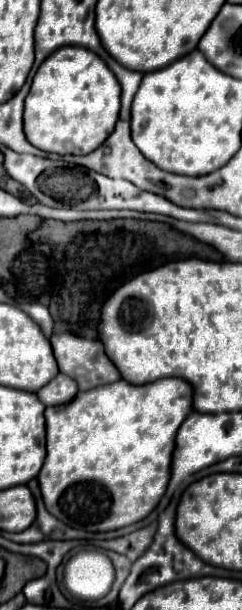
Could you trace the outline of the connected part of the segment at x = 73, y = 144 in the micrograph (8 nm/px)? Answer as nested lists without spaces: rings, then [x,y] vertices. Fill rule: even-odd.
[[[77,45],[59,47],[41,63],[25,97],[25,135],[47,153],[87,155],[111,135],[119,119],[119,95],[117,77],[97,53]]]

